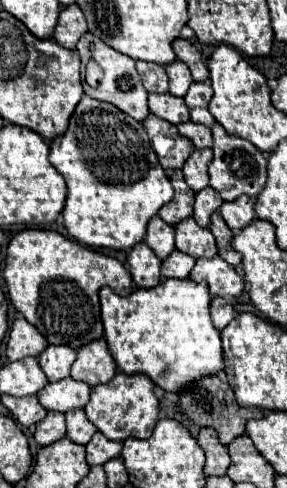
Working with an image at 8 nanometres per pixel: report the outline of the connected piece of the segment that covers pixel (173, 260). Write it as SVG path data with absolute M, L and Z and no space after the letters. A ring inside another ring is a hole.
M174 251L162 263L162 277L166 277L166 279L188 279L194 263L196 263L194 257L186 255L186 253L180 253L180 251Z

